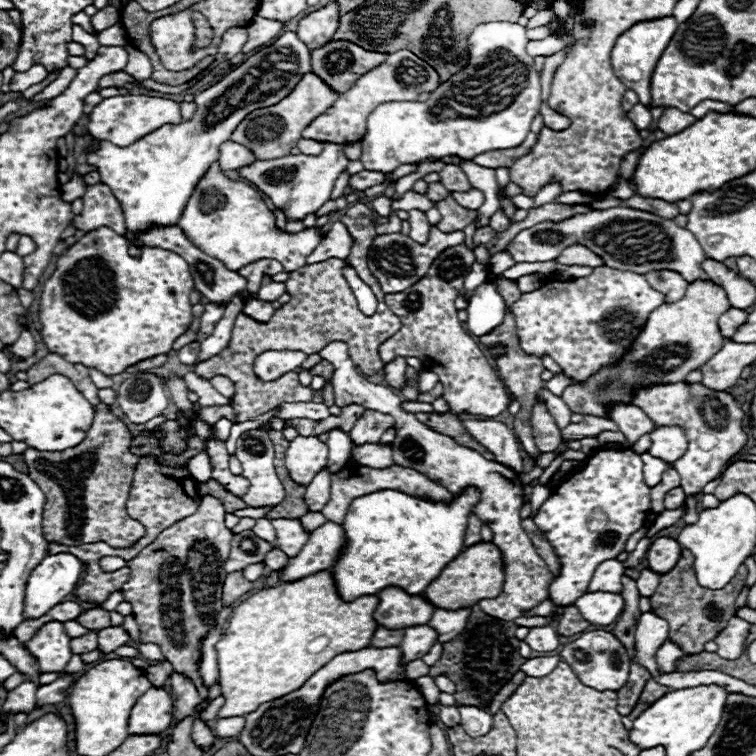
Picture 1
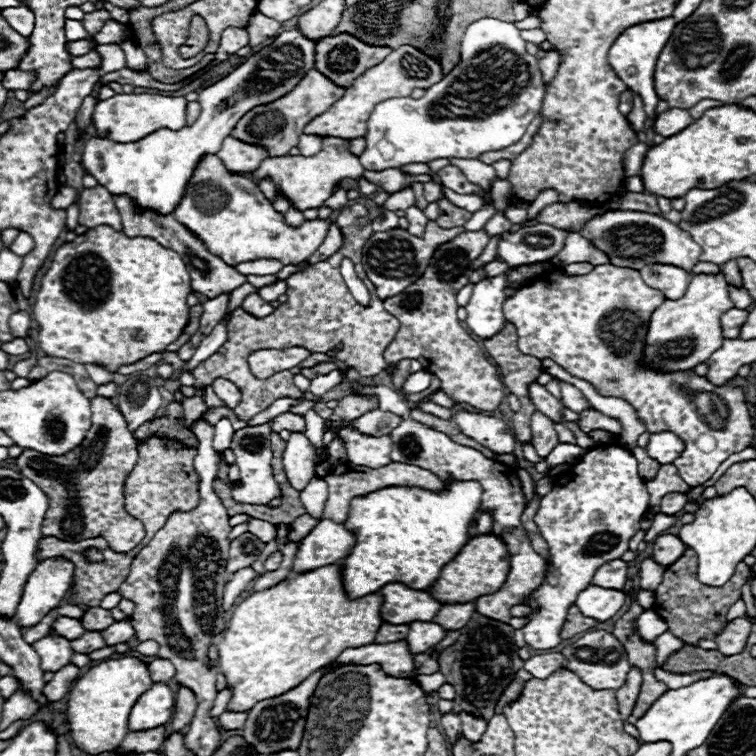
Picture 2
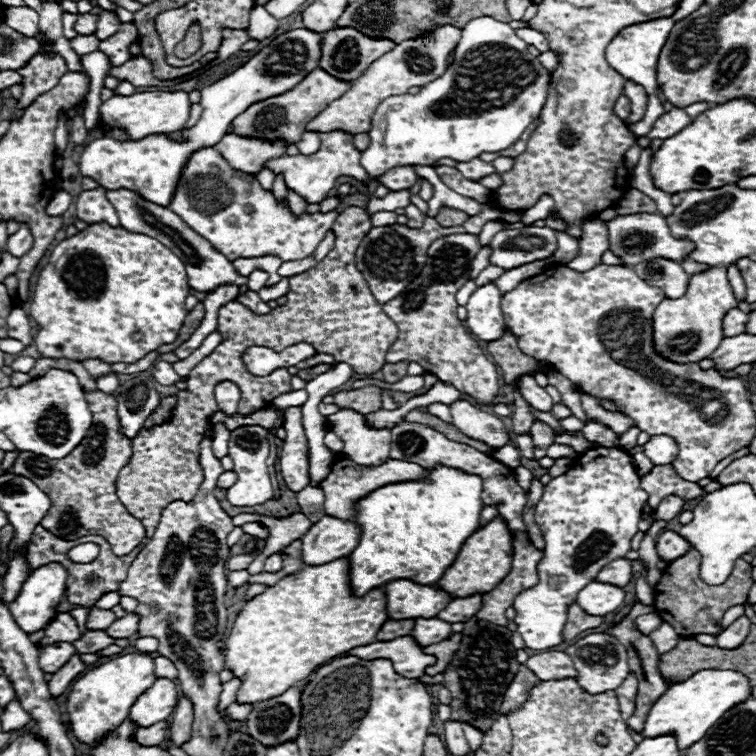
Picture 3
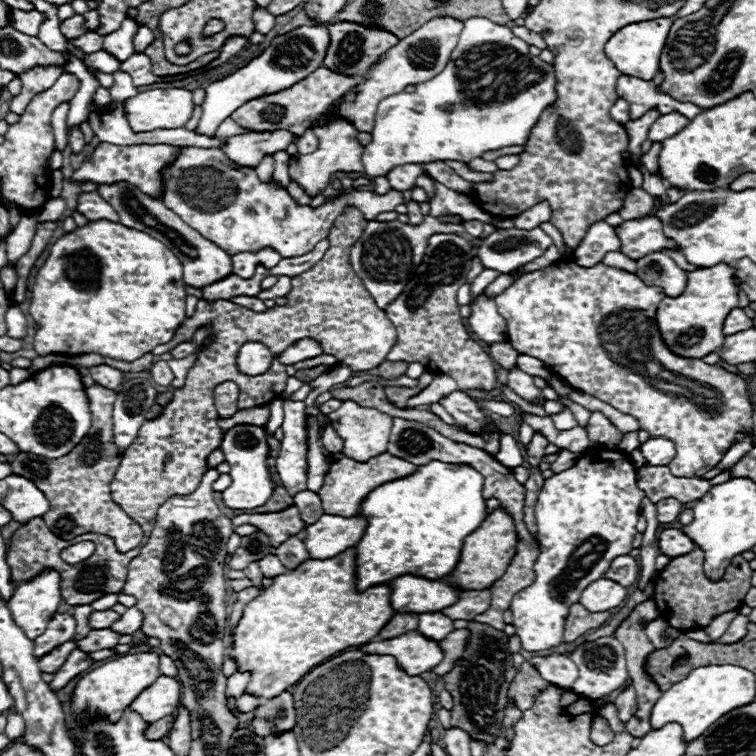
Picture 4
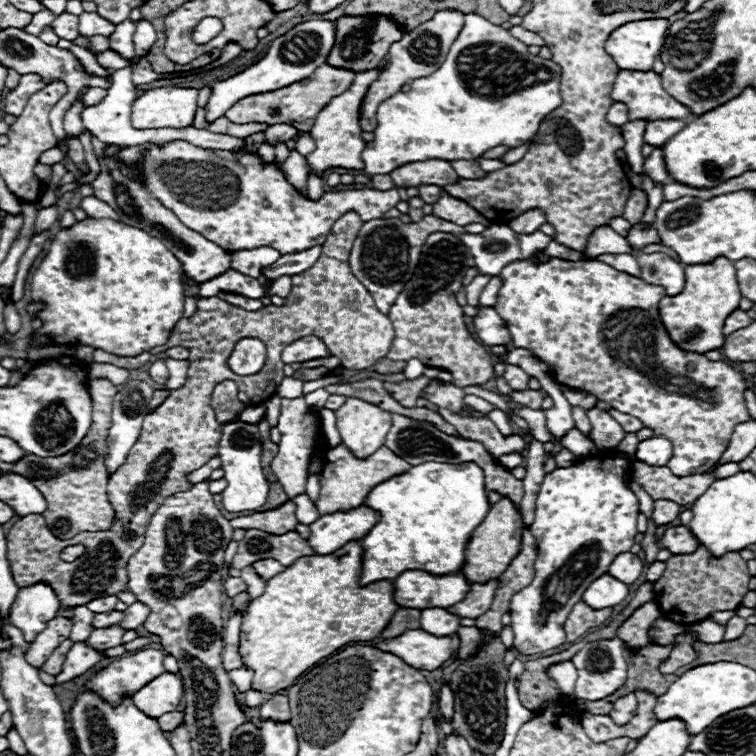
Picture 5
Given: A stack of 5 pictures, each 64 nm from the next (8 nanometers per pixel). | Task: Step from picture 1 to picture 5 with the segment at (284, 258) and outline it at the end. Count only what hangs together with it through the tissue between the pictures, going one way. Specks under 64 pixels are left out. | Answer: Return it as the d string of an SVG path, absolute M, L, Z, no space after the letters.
M184 140L126 146L120 150L120 158L128 168L138 168L142 172L144 190L172 210L184 226L200 232L228 252L260 246L276 248L280 254L302 252L322 246L334 222L346 212L356 212L368 222L382 218L384 212L400 202L396 188L336 190L324 192L318 200L310 200L284 178L274 162L264 164L258 154L208 150Z

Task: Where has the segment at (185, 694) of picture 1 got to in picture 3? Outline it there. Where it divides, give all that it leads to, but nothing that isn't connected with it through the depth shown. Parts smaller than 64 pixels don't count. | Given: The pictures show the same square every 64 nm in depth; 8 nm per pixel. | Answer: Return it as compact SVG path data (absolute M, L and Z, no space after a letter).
M180 696L180 704L176 704L176 712L172 714L168 738L172 740L174 746L182 746L190 738L190 728L192 728L192 704L188 702L186 696Z

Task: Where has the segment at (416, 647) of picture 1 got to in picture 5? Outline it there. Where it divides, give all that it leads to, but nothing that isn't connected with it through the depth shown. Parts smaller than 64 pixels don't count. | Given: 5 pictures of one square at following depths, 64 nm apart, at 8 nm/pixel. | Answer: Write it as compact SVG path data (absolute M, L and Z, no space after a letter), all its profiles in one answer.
M426 608L420 616L420 628L434 636L448 636L460 628L460 616L450 614L446 608Z

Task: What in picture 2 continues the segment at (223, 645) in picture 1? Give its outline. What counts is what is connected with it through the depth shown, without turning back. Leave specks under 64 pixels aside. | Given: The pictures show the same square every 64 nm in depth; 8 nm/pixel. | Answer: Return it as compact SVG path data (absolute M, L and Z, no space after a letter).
M328 564L302 574L292 574L276 586L246 598L234 610L228 630L224 632L224 640L218 644L220 672L224 672L228 686L234 688L228 710L250 710L262 700L280 696L296 688L296 684L306 680L312 672L334 662L346 648L372 644L380 624L384 622L380 614L380 604L384 604L380 592L350 600L344 590L342 570L338 564Z

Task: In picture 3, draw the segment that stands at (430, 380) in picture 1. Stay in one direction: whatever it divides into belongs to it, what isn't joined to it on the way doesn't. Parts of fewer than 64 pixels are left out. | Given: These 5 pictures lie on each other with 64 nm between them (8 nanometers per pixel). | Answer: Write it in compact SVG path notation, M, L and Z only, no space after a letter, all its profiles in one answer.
M404 376L402 380L398 380L396 384L386 384L386 382L378 382L382 388L388 390L402 390L402 392L414 392L418 388L424 386L424 378L422 376Z

